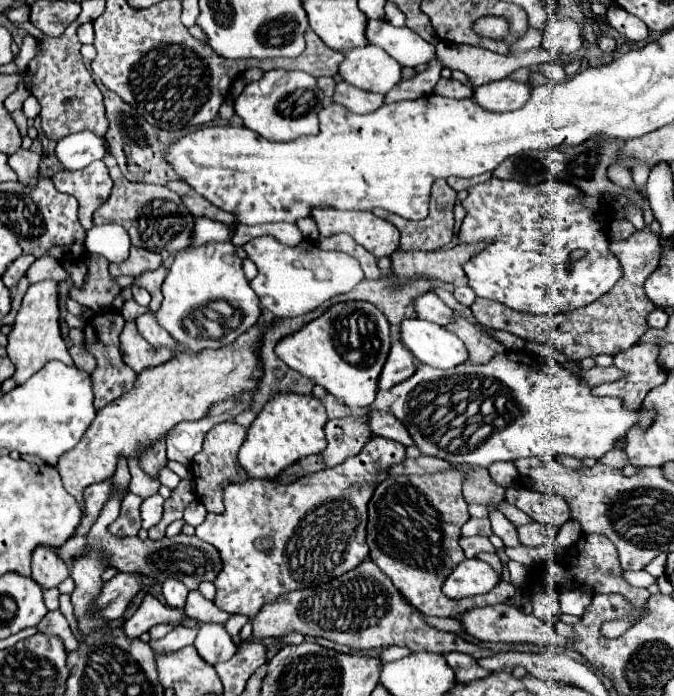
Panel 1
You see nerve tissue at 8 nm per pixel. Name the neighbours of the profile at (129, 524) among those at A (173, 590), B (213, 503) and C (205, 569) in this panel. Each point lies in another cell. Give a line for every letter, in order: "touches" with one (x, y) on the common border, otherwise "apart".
A: apart
B: apart
C: touches (114, 520)

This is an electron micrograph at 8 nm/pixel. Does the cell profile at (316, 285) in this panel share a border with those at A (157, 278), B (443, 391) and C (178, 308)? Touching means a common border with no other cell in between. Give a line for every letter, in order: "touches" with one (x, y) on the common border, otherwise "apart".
A: apart
B: apart
C: touches (257, 295)

